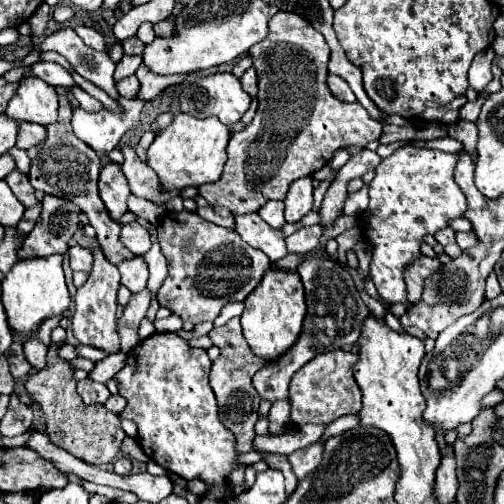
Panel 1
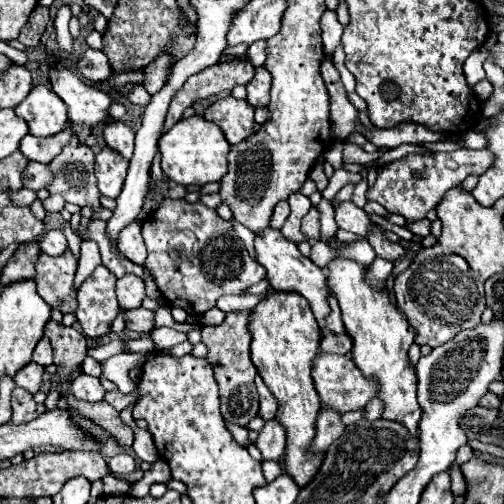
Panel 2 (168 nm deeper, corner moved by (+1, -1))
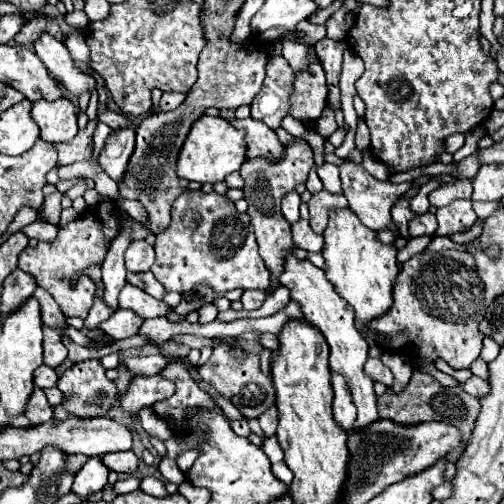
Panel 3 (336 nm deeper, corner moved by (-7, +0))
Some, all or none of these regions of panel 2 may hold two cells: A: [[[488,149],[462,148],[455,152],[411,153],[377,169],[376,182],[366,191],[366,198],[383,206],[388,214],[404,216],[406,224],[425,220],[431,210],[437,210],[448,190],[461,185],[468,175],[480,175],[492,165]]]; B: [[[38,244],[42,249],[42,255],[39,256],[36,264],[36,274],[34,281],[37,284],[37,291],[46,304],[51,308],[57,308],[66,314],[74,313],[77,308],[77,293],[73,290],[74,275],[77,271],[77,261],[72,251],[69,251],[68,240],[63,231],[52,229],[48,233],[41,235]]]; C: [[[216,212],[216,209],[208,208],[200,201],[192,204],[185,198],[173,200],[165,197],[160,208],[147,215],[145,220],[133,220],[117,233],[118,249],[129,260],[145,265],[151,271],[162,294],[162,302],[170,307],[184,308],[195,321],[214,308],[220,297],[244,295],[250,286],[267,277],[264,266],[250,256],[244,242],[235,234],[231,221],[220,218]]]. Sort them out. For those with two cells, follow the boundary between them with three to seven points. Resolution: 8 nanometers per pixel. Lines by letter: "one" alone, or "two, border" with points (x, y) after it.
A: one
B: two, border (69, 252), (58, 256), (47, 253), (43, 254)
C: two, border (141, 222), (141, 238), (147, 250), (145, 264)

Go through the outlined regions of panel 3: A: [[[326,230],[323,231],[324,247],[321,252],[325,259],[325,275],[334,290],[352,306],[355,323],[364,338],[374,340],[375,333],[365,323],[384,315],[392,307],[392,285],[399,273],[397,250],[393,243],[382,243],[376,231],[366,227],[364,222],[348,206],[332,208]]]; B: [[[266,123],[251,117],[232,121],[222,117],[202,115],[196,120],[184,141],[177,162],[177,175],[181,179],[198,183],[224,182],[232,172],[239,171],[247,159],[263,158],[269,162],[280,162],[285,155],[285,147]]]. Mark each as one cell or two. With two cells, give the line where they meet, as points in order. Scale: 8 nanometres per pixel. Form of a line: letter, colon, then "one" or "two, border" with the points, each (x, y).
A: one
B: two, border (231, 121), (244, 134), (247, 158)

